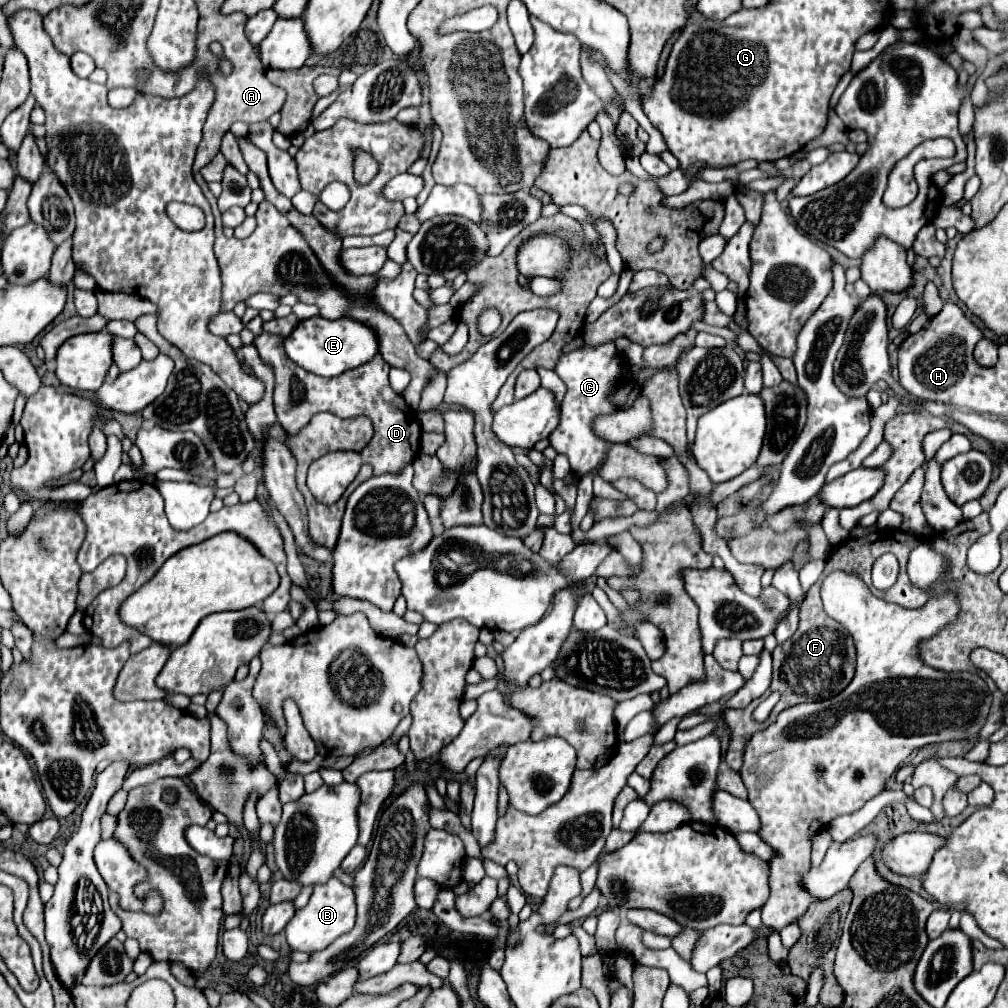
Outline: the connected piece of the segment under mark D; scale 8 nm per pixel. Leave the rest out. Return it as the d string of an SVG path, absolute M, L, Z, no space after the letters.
M258 335L254 339L254 347L260 353L260 359L274 369L274 407L280 425L286 429L288 435L294 435L304 427L314 413L328 411L338 417L358 417L368 415L374 423L374 437L368 447L362 451L364 463L374 467L374 475L382 473L398 473L408 459L412 461L418 455L418 441L420 441L420 425L416 419L416 411L406 405L402 395L394 393L388 383L390 365L376 355L372 361L364 363L364 367L356 367L352 371L344 371L344 375L336 375L336 379L324 379L296 367L288 359L282 349L282 339L274 335Z

